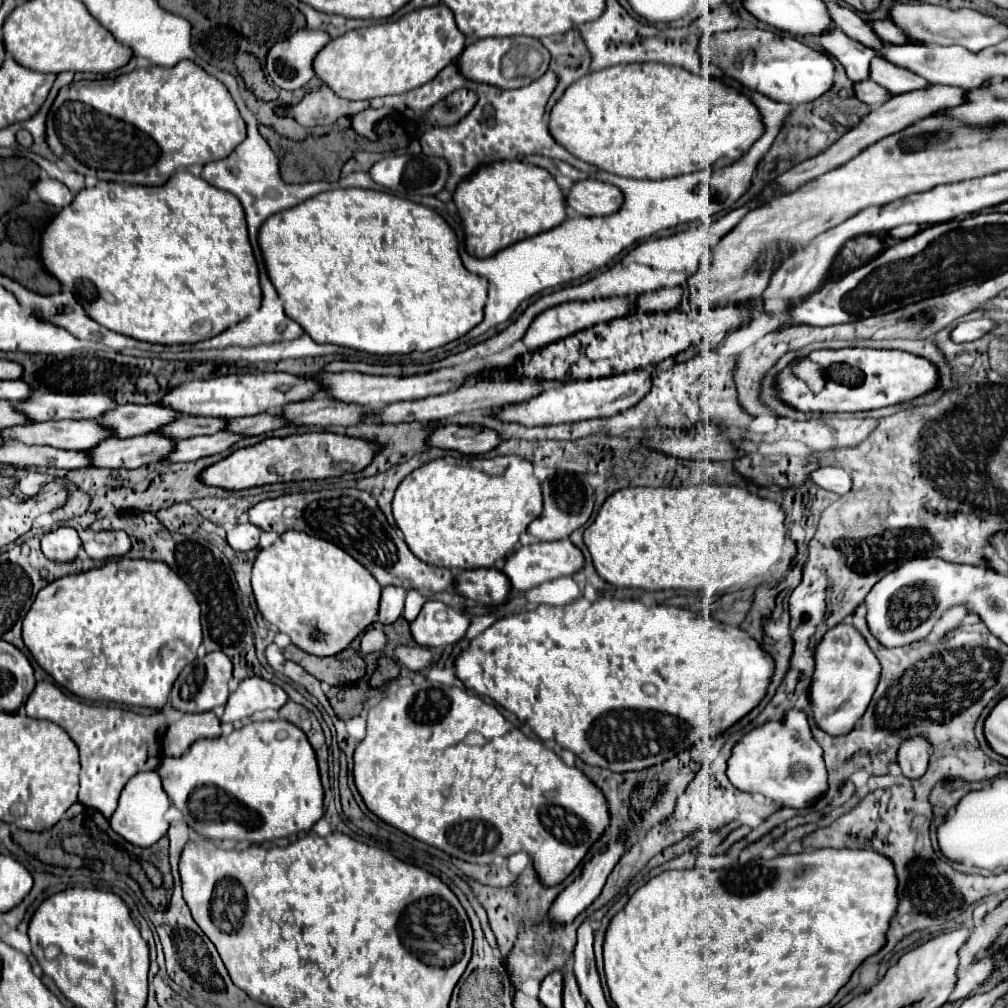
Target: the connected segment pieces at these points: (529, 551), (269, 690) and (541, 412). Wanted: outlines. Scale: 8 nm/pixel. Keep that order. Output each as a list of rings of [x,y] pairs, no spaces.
[[[564,537],[558,541],[538,541],[528,547],[520,547],[514,555],[506,557],[504,575],[510,579],[514,593],[524,593],[546,581],[552,581],[564,575],[574,575],[582,569],[582,565],[584,565],[582,551],[568,537]]]
[[[250,677],[250,679],[244,679],[234,693],[230,693],[222,721],[234,723],[254,715],[256,711],[280,709],[286,705],[286,701],[288,701],[288,695],[284,693],[282,687],[260,677]]]
[[[630,371],[624,375],[610,375],[602,379],[588,379],[588,381],[566,381],[566,383],[552,383],[540,393],[538,397],[504,407],[496,415],[504,421],[516,421],[528,427],[534,425],[550,425],[550,423],[572,423],[572,421],[584,421],[584,419],[600,419],[600,417],[614,417],[630,405],[636,405],[644,393],[650,389],[650,371]]]

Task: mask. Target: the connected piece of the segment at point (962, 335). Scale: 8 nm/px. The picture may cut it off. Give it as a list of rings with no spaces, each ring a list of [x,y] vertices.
[[[986,317],[982,319],[976,319],[976,321],[966,321],[966,323],[958,323],[952,333],[950,333],[950,339],[954,343],[968,343],[968,341],[974,341],[974,339],[980,339],[982,335],[986,335],[990,329],[994,329],[994,323]]]

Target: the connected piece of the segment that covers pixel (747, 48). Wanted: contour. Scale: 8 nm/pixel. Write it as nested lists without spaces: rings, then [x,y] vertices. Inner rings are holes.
[[[752,27],[704,35],[700,41],[700,55],[706,67],[718,65],[728,77],[734,77],[748,89],[790,105],[814,101],[816,97],[824,95],[834,81],[834,65],[826,53],[796,41],[794,37]]]

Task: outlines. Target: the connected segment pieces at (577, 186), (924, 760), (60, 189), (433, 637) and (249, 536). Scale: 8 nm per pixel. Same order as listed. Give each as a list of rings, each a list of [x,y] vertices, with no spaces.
[[[584,179],[574,183],[566,201],[584,217],[604,217],[620,211],[624,205],[624,195],[610,183]]]
[[[912,737],[900,745],[898,763],[902,773],[908,779],[920,779],[928,769],[928,757],[930,757],[930,743],[922,737]]]
[[[42,177],[38,183],[36,183],[36,193],[40,195],[40,199],[44,203],[50,203],[54,205],[56,209],[62,209],[66,205],[70,205],[74,201],[74,193],[60,181],[54,181],[50,177]]]
[[[428,601],[416,621],[410,623],[412,635],[422,647],[446,647],[466,637],[470,617],[440,601]]]
[[[242,521],[228,531],[228,543],[236,551],[250,551],[258,547],[260,535],[262,531],[256,525],[252,525],[250,521]]]

